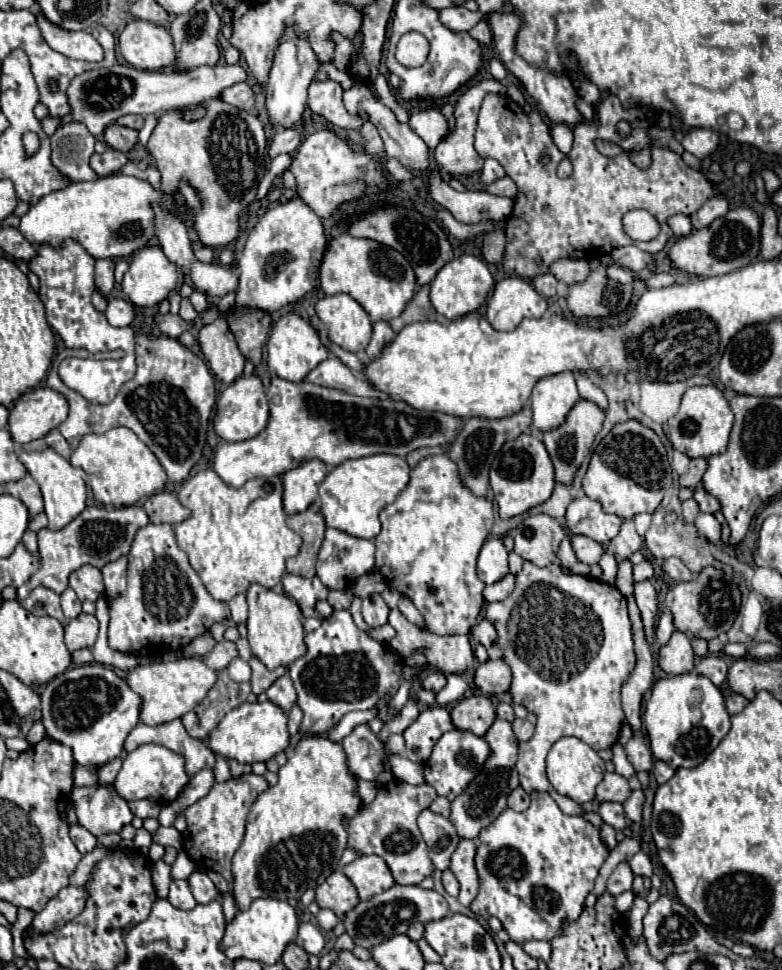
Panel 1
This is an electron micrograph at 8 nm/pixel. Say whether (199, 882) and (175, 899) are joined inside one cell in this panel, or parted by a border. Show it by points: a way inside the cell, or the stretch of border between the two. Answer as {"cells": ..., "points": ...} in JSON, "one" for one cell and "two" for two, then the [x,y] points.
{"cells":"two","points":[[187,880],[188,884],[190,884],[192,894],[194,895],[197,904]]}

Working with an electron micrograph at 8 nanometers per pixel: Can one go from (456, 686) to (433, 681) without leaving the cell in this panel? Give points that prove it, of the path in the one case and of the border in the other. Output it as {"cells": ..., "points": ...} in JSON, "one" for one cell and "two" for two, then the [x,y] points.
{"cells":"two","points":[[435,693],[438,692],[438,690],[444,688],[444,686],[446,686],[447,680],[445,677],[445,673]]}

